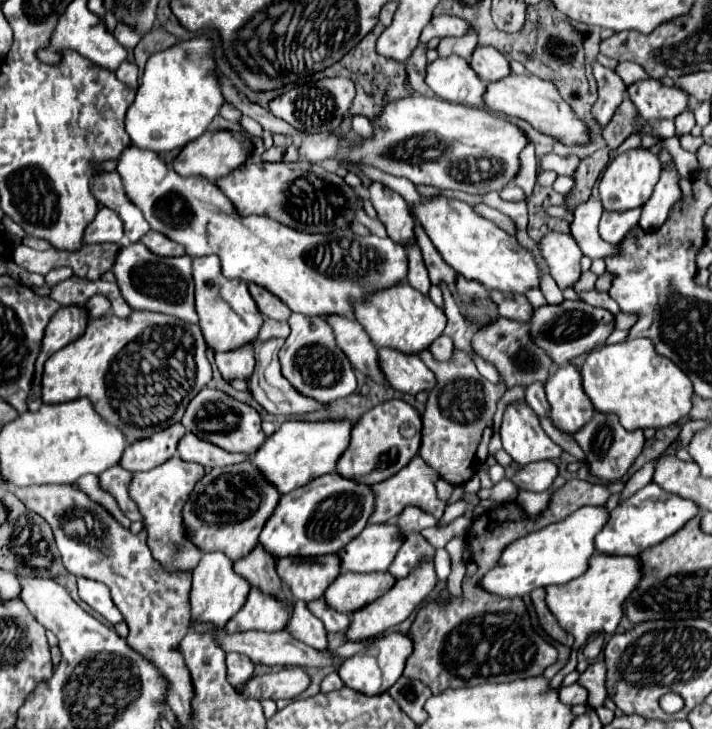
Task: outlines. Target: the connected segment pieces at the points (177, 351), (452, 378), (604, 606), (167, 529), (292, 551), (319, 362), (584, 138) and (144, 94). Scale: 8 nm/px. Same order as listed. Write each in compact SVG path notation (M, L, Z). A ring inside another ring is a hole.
M133 311L129 319L119 319L111 313L103 319L89 321L85 333L77 341L51 355L43 371L41 399L43 403L65 403L79 397L89 397L89 401L103 415L103 419L119 427L127 443L135 443L139 439L149 439L151 435L155 435L155 431L161 431L181 421L189 403L189 381L191 397L195 397L211 381L207 343L197 325L189 325L175 317L147 311Z
M429 351L419 355L423 363L437 375L437 385L429 393L429 401L423 413L423 437L419 455L451 485L467 483L487 459L487 445L493 435L493 413L497 401L505 393L505 383L499 385L483 379L475 363L463 353L455 351L455 357L447 363L437 363Z
M593 553L589 559L587 571L565 583L545 587L545 603L549 611L555 615L557 623L574 637L574 647L581 648L589 635L593 633L613 633L623 615L621 603L629 597L629 593L639 583L639 561L635 557L617 557L617 555L601 555Z
M177 455L167 459L167 463L153 467L151 471L133 475L129 495L139 505L139 511L145 517L145 529L149 533L149 547L153 551L153 557L161 561L161 565L169 571L193 569L201 559L201 551L191 543L181 521L181 509L191 489L201 477L203 477L203 467L199 463L187 463Z
M335 473L323 475L307 483L307 487L299 487L279 499L259 535L259 543L275 557L337 553L363 531L373 511L373 501L375 495L367 485L343 479Z
M293 313L289 317L289 327L291 335L285 341L285 347L279 351L279 361L283 375L291 381L291 385L303 395L323 403L331 403L335 399L351 395L357 387L355 371L345 353L337 347L331 325L325 321L307 319L299 313Z
M511 73L509 77L489 83L487 91L483 95L485 105L495 111L495 113L503 113L509 117L519 117L527 123L531 123L539 133L549 135L553 139L557 139L559 143L563 143L565 147L573 147L573 145L589 145L591 143L591 135L587 125L575 115L575 111L561 99L557 87L545 79L539 79L535 75L515 75Z
M199 35L149 57L139 91L125 117L125 131L133 145L141 149L151 149L155 153L181 149L207 131L223 103L213 39L209 35Z

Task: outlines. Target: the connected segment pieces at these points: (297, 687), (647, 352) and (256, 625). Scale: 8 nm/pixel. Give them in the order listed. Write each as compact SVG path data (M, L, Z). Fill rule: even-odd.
M291 667L279 673L251 677L247 681L247 687L243 687L239 695L245 699L257 699L257 701L293 699L301 695L307 689L307 685L309 685L309 675L301 667Z
M631 339L603 345L589 353L581 367L583 389L597 411L617 413L627 431L645 427L667 427L689 415L693 387L687 373L671 359L659 355L651 339Z
M249 593L241 611L225 625L225 631L281 631L287 627L289 609L281 601L259 593Z

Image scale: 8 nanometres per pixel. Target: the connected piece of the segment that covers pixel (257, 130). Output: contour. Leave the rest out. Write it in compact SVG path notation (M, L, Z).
M241 118L241 126L245 132L251 137L263 137L263 128L257 121L249 120L249 118Z

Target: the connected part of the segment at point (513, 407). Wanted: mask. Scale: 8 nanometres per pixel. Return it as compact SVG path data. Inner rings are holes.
M525 399L507 405L501 423L501 441L503 449L519 465L541 459L559 459L563 453L563 449L543 431L537 413Z

